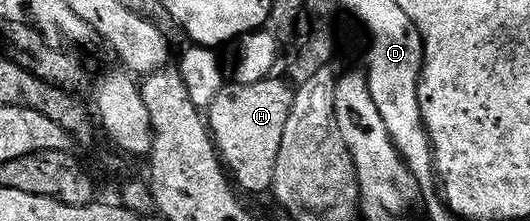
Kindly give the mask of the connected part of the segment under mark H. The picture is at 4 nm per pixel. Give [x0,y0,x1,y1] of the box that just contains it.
[209,80,295,194]

